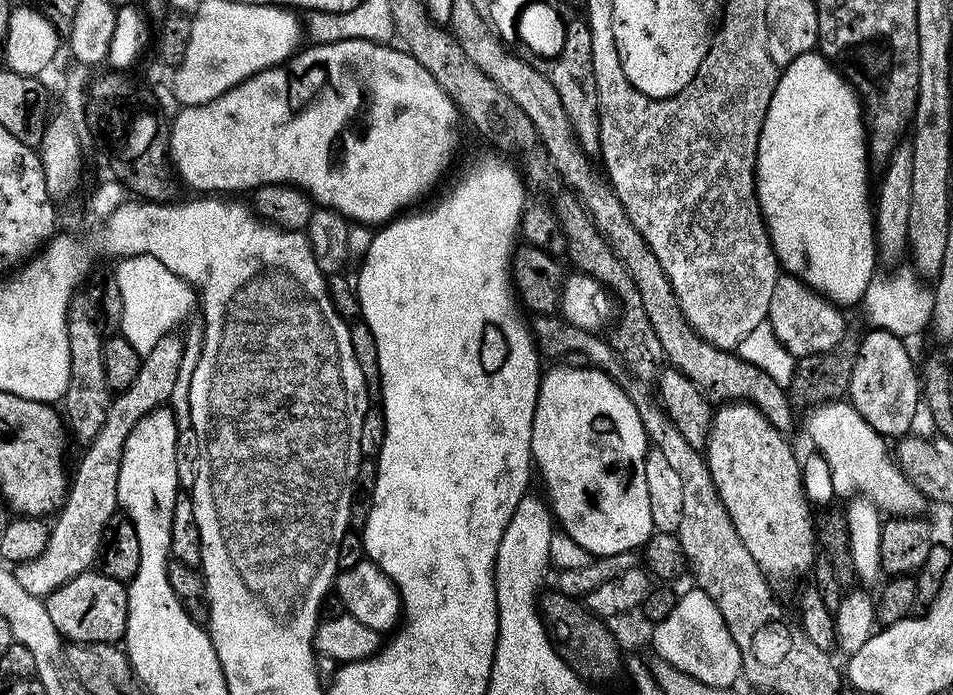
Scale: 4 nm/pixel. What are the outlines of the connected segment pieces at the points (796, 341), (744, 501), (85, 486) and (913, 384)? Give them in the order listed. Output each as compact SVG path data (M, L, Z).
M780 274L776 277L774 295L770 297L770 310L767 321L773 327L778 342L795 358L801 356L817 356L823 352L836 349L838 342L844 337L846 325L844 316L833 301L808 284L801 282L797 276Z
M729 401L713 413L704 449L708 469L714 478L719 498L734 522L735 532L764 576L778 586L792 583L807 570L809 573L818 552L816 522L812 520L813 509L804 491L802 464L787 440L787 435L778 431L753 404L748 401Z
M169 334L161 338L158 346L154 346L154 350L143 353L138 376L132 382L130 388L119 393L111 401L105 425L102 426L101 432L98 433L92 444L83 449L84 457L81 458L80 465L76 468L76 476L74 472L74 477L71 479L66 503L58 513L60 521L56 525L54 523L51 525L48 544L37 560L28 560L25 564L15 565L14 571L18 583L21 585L22 590L26 590L28 594L32 594L39 599L46 598L66 582L78 578L78 574L89 571L97 563L104 527L113 520L118 512L116 502L118 498L118 470L122 462L126 438L130 434L130 430L134 430L134 426L138 426L138 422L143 416L148 416L155 408L167 405L171 401L175 384L180 380L180 367L183 362L185 345L185 341L180 341L176 334Z
M872 328L863 333L848 387L847 399L854 410L885 438L908 436L913 431L916 411L922 408L922 380L904 344L901 337L884 329Z

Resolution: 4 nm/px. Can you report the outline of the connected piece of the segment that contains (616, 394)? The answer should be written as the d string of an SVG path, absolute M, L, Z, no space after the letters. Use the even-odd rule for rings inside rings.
M583 366L584 368L552 368L543 373L540 378L540 389L536 399L536 413L532 423L532 459L538 469L538 476L544 479L544 488L548 491L547 503L554 517L555 523L559 525L562 532L568 535L591 553L593 557L599 558L617 555L620 552L631 552L645 545L653 536L652 519L650 518L650 490L646 490L646 458L650 451L650 441L646 430L642 426L642 418L638 418L638 410L632 399L628 397L627 391L617 384L612 377L599 368Z

